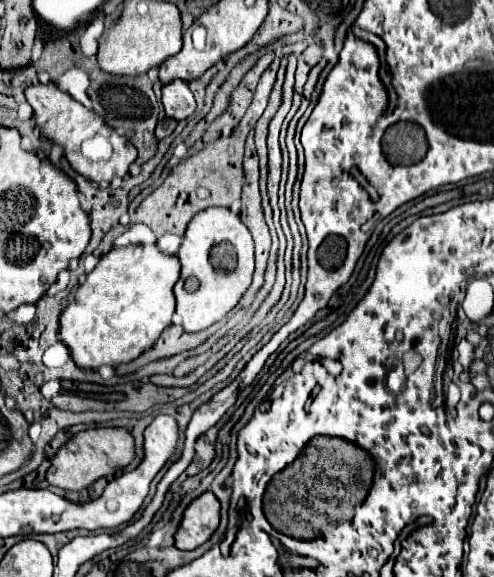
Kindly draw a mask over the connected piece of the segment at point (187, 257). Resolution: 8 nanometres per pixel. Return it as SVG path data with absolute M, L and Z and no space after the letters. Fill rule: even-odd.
M211 207L211 209L201 211L201 215L195 215L193 223L189 223L189 227L183 235L183 243L179 247L177 259L181 263L181 277L175 285L177 315L183 319L183 329L187 333L197 333L197 331L203 331L203 329L211 327L213 323L221 321L239 303L239 299L243 297L243 293L251 285L251 277L253 277L253 239L251 239L249 229L241 223L239 215L231 213L225 207ZM189 277L199 279L199 289L195 289L195 291L185 289L185 281Z

